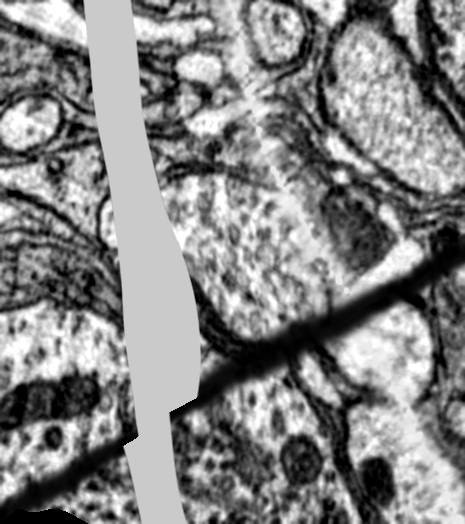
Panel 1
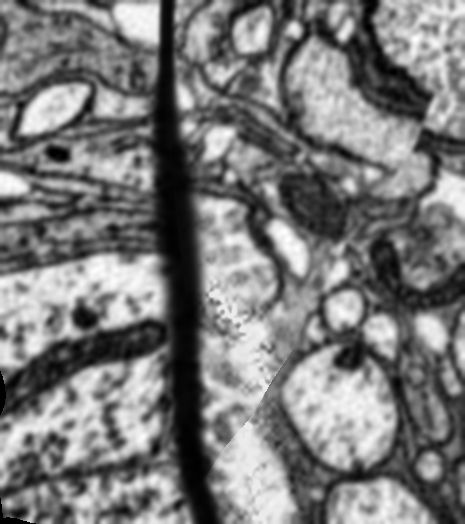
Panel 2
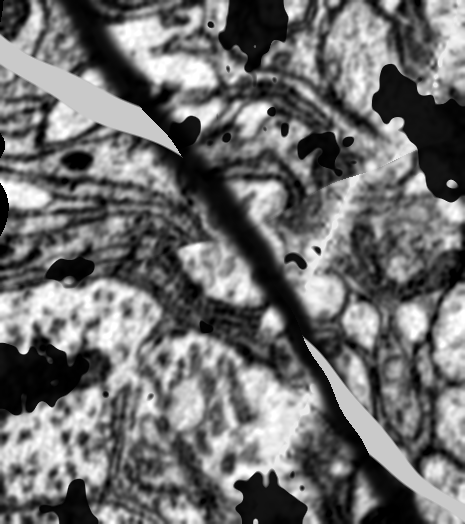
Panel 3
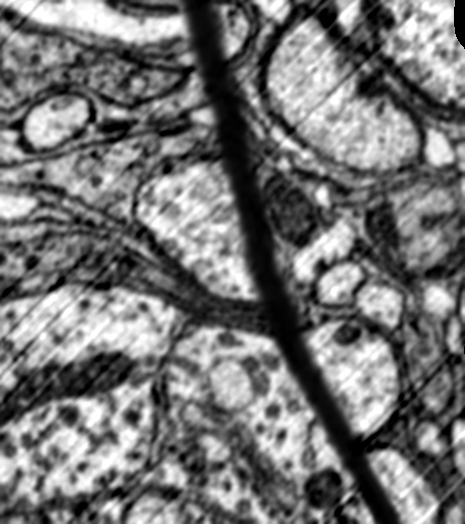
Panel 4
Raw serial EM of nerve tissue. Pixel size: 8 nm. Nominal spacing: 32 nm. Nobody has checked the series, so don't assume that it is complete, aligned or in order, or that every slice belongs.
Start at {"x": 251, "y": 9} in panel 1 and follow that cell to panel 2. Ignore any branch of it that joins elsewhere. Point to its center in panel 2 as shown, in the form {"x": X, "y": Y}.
{"x": 251, "y": 29}

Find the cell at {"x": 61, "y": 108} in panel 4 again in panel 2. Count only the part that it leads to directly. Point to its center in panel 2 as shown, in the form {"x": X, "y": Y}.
{"x": 55, "y": 106}

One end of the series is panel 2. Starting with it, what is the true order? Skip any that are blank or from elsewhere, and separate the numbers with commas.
2, 3, 4, 1

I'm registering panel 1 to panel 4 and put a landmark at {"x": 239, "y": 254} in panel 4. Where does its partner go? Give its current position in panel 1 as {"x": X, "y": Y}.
{"x": 237, "y": 284}

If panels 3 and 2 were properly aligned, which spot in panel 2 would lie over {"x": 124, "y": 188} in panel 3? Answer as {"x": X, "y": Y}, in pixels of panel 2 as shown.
{"x": 106, "y": 186}

